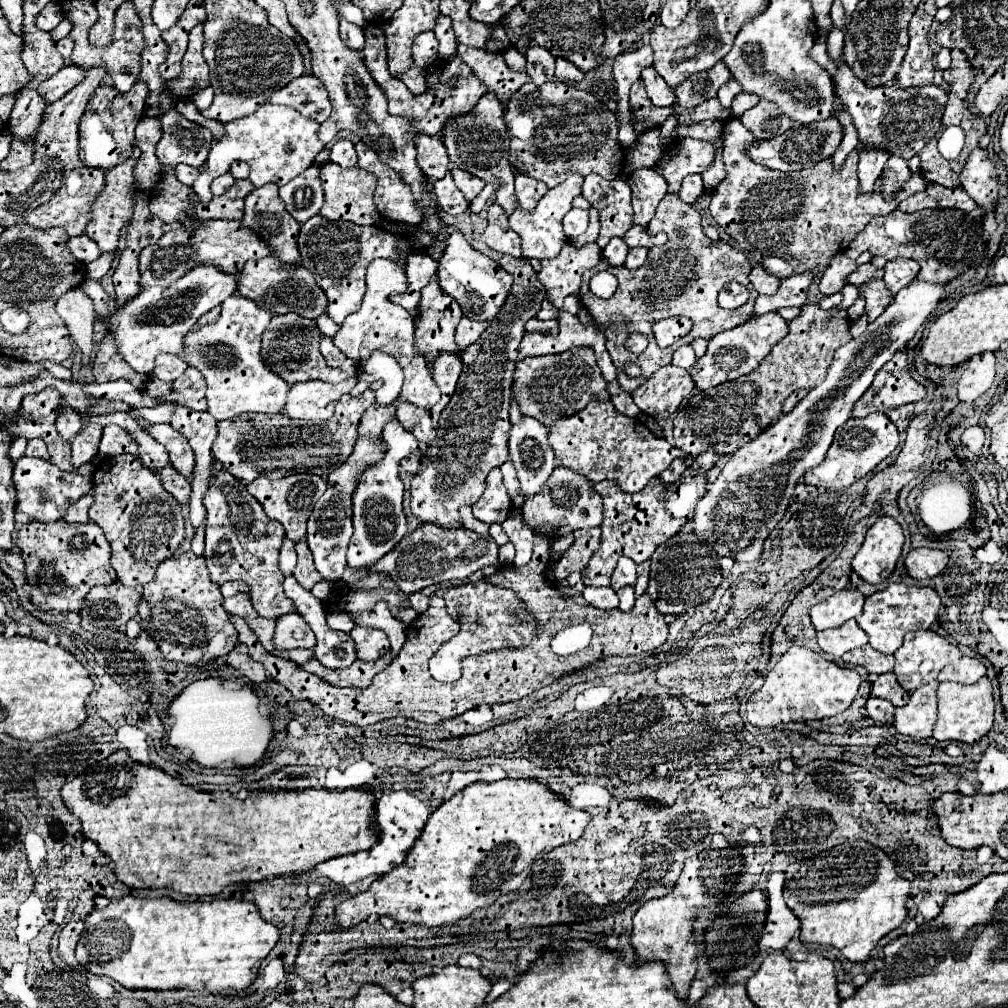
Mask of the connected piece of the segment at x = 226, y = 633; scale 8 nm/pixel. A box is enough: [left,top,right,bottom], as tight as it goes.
[138,552,236,664]

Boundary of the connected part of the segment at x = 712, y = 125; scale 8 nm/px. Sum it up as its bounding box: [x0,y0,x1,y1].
[672,120,722,140]

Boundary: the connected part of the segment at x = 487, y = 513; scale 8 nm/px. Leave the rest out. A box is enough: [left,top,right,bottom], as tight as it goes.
[472,468,512,524]

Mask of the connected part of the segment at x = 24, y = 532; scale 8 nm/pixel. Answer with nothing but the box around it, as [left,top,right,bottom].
[16,520,116,612]

